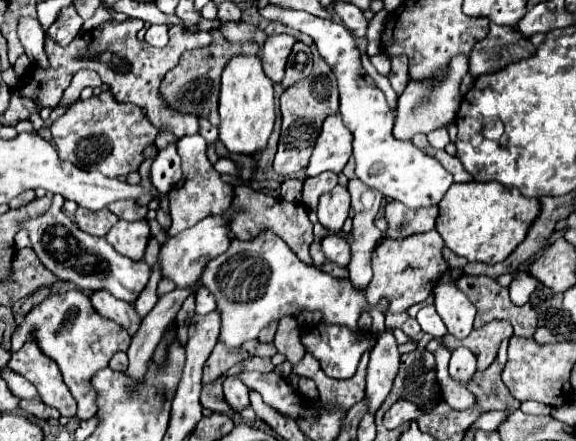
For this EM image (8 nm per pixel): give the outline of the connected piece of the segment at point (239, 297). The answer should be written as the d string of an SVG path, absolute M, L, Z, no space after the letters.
M269 228L247 242L233 238L223 254L207 262L201 282L217 300L217 310L221 312L217 342L227 348L239 348L247 340L255 340L273 320L281 320L283 316L295 318L303 310L321 312L325 324L347 326L351 330L357 328L357 320L363 312L373 310L365 298L365 290L355 288L349 278L335 278L319 266L299 262L291 248Z

